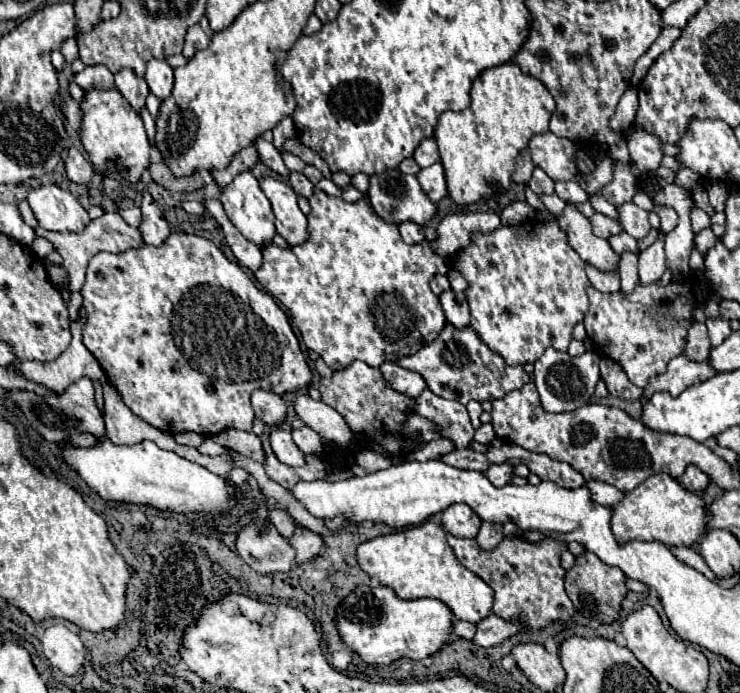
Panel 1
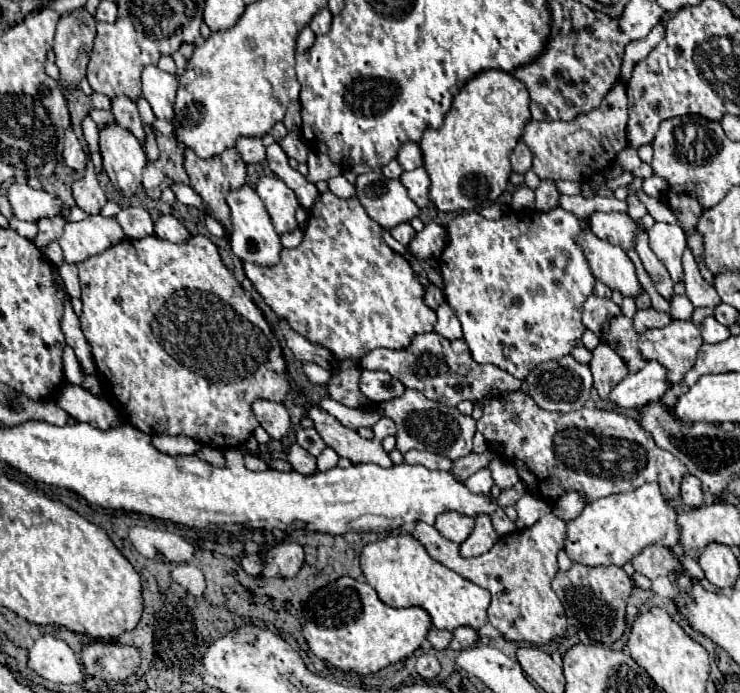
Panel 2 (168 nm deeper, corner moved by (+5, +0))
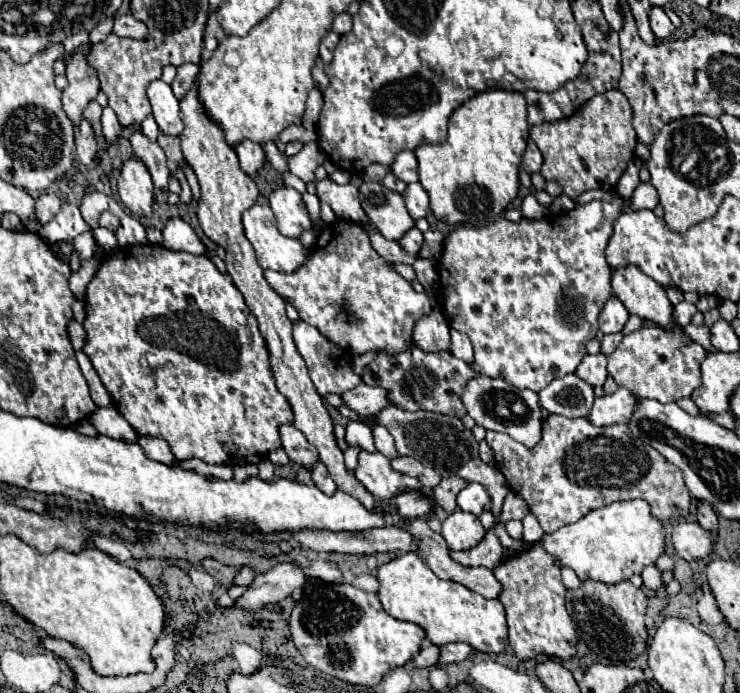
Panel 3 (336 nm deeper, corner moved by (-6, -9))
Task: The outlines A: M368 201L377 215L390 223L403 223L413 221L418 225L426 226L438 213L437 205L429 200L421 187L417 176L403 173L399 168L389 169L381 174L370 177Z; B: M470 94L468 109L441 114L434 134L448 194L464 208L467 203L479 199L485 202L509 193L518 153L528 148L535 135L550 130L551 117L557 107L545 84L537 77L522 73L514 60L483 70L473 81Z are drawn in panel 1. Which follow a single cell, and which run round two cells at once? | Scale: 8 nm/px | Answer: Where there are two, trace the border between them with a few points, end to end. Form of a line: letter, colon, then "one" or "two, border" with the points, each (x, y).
A: one
B: one

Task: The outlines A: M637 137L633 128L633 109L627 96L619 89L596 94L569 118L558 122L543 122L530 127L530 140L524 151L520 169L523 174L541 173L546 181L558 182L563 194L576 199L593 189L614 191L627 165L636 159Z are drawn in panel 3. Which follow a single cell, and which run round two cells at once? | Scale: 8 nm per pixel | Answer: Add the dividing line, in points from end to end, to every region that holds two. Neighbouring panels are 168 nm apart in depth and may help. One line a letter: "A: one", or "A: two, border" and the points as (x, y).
A: two, border (530, 140), (536, 145), (541, 154), (542, 164), (540, 172)

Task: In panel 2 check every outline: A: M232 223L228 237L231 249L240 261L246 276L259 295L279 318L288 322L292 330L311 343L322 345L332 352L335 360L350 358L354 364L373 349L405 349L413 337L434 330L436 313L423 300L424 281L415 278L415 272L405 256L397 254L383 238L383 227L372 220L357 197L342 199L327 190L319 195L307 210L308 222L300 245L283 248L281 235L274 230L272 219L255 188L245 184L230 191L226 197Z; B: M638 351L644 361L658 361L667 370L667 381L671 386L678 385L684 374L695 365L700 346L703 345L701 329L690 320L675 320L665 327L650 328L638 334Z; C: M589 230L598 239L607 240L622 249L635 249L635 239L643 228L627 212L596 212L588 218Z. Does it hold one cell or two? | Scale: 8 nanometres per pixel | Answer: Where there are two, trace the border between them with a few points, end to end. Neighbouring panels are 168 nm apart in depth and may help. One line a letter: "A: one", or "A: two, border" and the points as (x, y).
A: two, border (283, 248), (280, 251), (279, 260), (270, 266), (253, 262), (243, 263)
B: one
C: one

